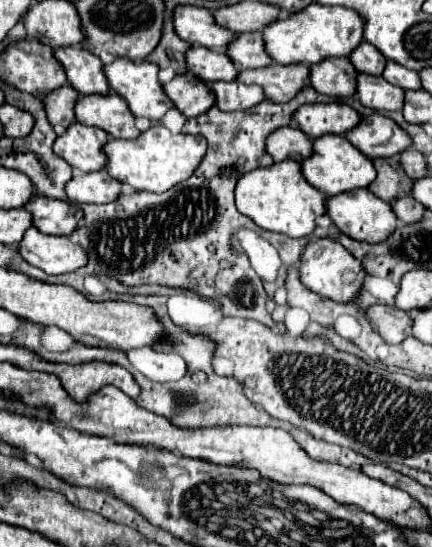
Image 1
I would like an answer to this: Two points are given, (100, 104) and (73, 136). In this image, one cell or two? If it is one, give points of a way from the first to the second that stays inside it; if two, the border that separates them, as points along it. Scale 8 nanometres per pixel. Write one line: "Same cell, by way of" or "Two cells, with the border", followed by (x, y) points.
Two cells, with the border (75, 122), (80, 122), (87, 126), (98, 127), (98, 129), (106, 131), (110, 138)

